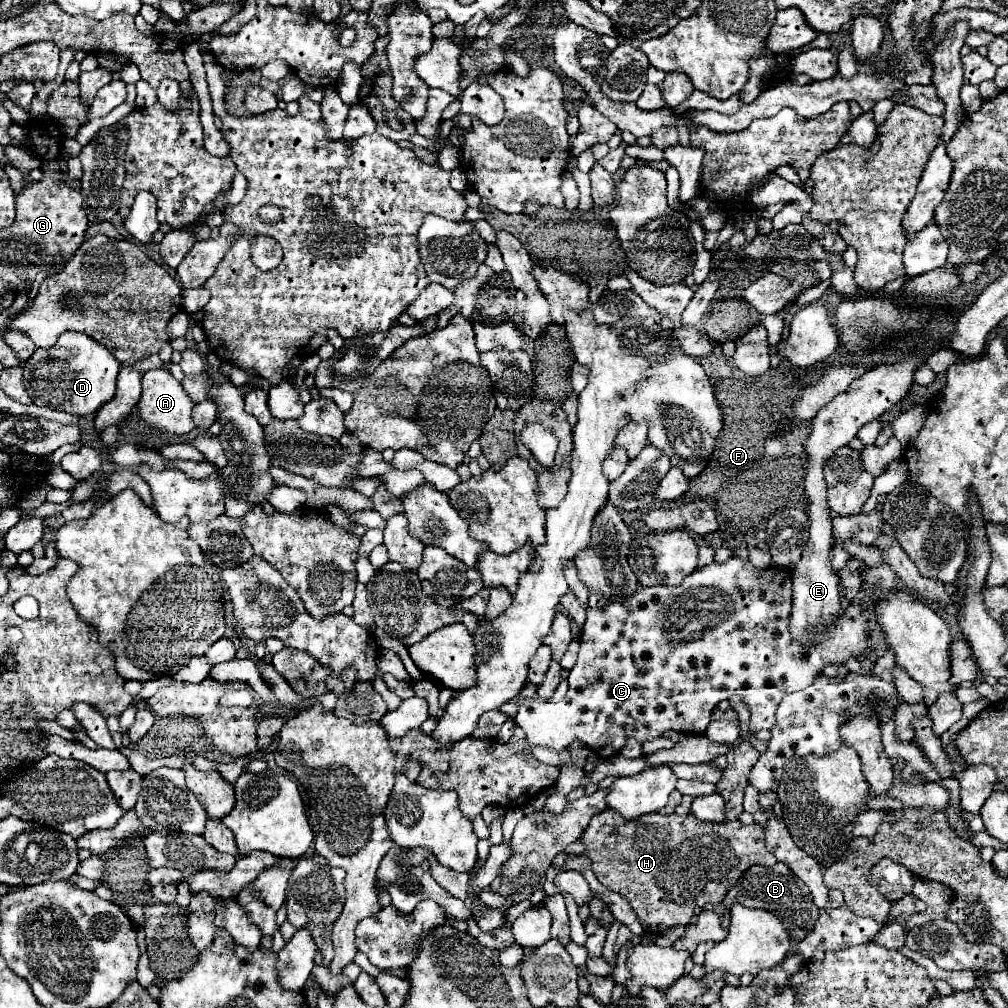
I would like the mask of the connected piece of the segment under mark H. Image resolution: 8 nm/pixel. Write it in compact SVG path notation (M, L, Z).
M604 810L596 814L590 826L578 838L586 850L578 856L586 856L592 862L592 872L600 884L608 890L618 892L626 898L636 912L642 928L646 932L664 932L676 924L688 924L694 908L704 908L706 904L718 904L726 890L730 890L742 872L752 864L772 866L776 864L776 856L764 844L764 828L760 824L742 824L734 822L698 822L692 814L646 814L638 820L624 820L614 810Z

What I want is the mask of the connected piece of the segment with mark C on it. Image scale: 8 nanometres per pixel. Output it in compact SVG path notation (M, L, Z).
M732 556L722 564L712 562L694 570L680 586L638 586L626 600L588 608L578 662L570 670L570 688L564 702L550 704L534 698L524 700L514 722L526 732L530 746L544 744L560 752L574 740L582 740L602 760L616 756L630 736L638 742L646 742L668 730L702 734L712 722L712 710L720 700L740 700L748 706L750 734L772 730L776 708L786 694L808 688L826 666L846 664L850 658L868 654L870 610L884 594L894 594L896 590L906 590L906 586L896 578L896 572L888 562L864 566L860 598L848 598L836 620L832 620L832 626L820 630L816 642L806 646L794 640L788 628L792 608L792 578L788 570L774 570L774 566L756 568L750 560Z

